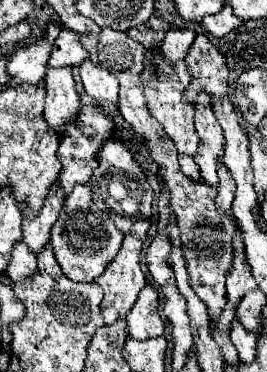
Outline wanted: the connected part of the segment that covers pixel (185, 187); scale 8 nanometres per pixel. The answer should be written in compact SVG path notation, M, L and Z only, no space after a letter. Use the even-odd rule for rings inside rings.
M102 29L100 33L100 49L98 49L100 65L108 69L120 83L120 113L126 123L134 129L138 137L142 137L154 165L156 165L156 175L158 183L166 187L170 203L168 207L172 209L176 217L176 225L180 229L180 241L182 241L182 253L186 259L186 269L190 275L190 287L196 291L196 295L206 303L210 317L216 317L220 309L224 307L224 297L226 297L226 277L228 269L234 259L234 247L232 239L236 237L236 223L228 213L218 211L216 207L216 189L210 189L204 183L192 181L180 171L178 159L176 159L176 147L172 141L164 135L160 129L160 123L154 121L154 117L146 109L144 101L144 87L142 87L142 77L140 73L144 71L144 57L146 49L132 41L126 33L122 31L112 31L112 29Z

